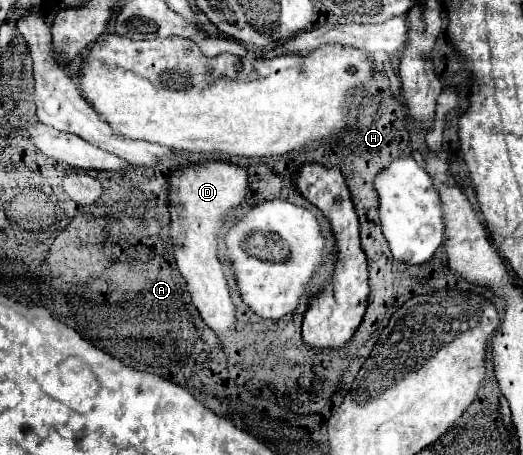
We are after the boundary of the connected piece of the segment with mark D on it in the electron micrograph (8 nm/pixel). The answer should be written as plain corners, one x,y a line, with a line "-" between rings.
204,161
178,167
168,177
170,243
180,275
184,277
192,303
214,333
228,331
236,321
228,283
218,261
218,233
224,229
224,213
238,207
246,197
246,169
228,161

